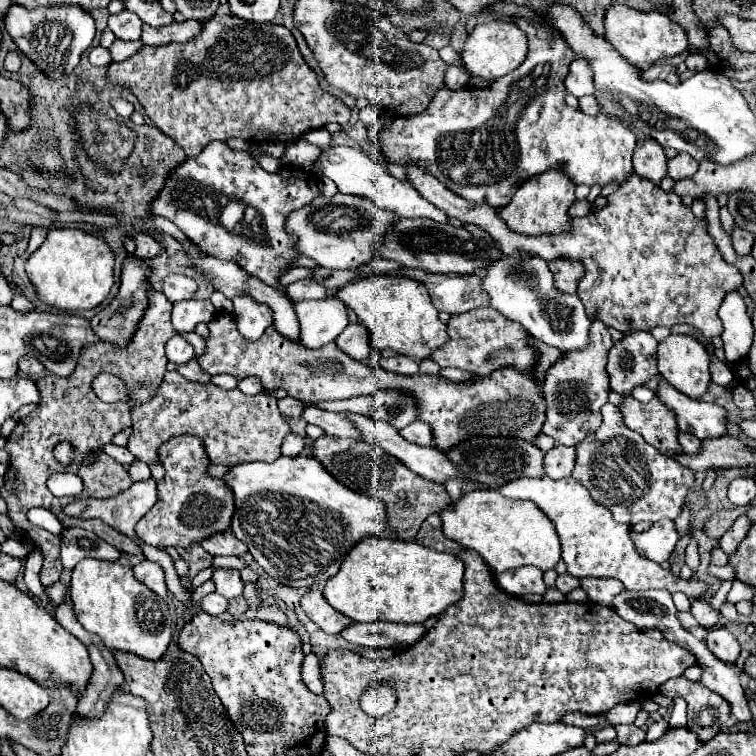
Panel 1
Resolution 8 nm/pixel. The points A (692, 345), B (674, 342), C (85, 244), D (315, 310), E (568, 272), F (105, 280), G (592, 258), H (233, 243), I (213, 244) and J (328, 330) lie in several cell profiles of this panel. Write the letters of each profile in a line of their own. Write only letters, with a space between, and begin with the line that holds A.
A B
C F
D J
E
G
H I

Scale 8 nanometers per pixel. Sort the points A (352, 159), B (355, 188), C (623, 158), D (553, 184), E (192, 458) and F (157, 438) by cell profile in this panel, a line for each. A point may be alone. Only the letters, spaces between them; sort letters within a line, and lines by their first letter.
A B
C
D
E
F

